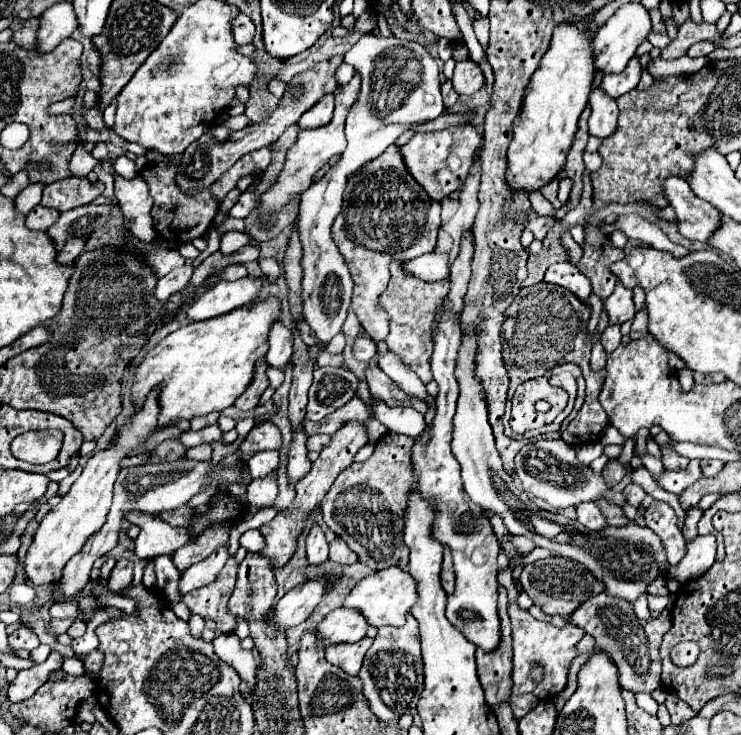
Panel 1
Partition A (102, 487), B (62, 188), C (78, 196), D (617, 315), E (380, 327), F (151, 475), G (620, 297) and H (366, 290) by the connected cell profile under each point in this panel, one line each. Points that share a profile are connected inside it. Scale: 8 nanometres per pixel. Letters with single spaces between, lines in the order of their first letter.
A
B C
D G
E H
F

